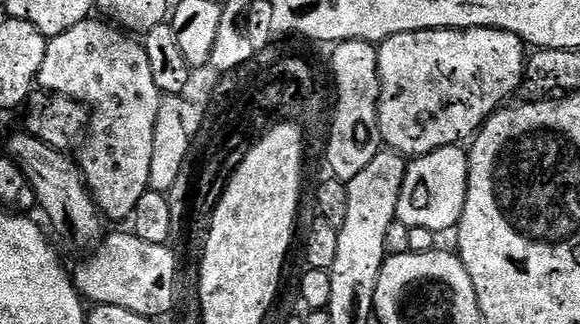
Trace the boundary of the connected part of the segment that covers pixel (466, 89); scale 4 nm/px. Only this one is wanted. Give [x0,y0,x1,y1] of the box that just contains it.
[377,28,525,160]

